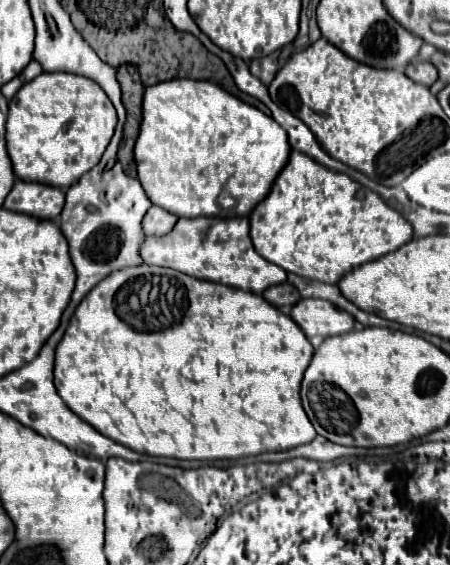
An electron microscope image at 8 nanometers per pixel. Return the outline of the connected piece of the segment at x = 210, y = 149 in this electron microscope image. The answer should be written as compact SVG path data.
M171 79L145 89L143 123L135 145L137 175L151 203L177 217L249 217L249 209L265 197L281 167L287 165L289 153L287 133L281 125L215 83Z

